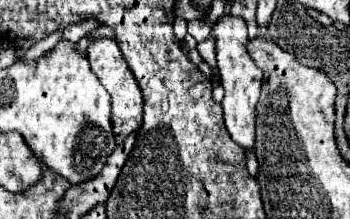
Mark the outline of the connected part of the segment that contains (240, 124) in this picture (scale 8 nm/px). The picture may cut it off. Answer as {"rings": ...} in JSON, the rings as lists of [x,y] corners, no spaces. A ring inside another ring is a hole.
{"rings":[[[223,16],[215,26],[211,26],[211,32],[215,36],[217,68],[219,68],[221,84],[225,88],[225,96],[223,96],[225,128],[227,128],[229,136],[235,142],[239,142],[239,146],[253,148],[253,144],[255,144],[255,104],[261,94],[263,72],[255,66],[255,62],[247,54],[247,46],[245,46],[245,42],[249,40],[247,24],[243,18]]]}

